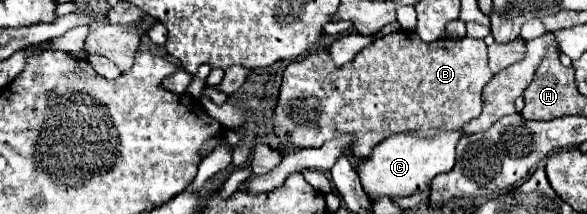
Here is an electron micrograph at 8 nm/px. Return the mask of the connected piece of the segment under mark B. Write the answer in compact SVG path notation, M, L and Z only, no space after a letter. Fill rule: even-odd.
M400 30L400 32L392 32L392 34L386 34L382 38L378 38L376 42L372 42L370 46L366 46L364 50L360 50L356 54L356 58L348 64L344 64L342 68L334 68L332 66L332 60L328 58L328 52L324 50L316 50L312 52L310 56L302 58L302 60L296 60L296 62L290 62L284 70L284 80L282 80L282 88L280 88L280 102L274 110L274 132L282 138L286 138L288 142L292 142L294 146L298 148L320 148L324 142L336 138L336 136L354 136L356 138L356 144L352 146L352 152L356 152L356 158L368 158L372 154L372 148L376 144L380 144L384 138L388 138L390 134L396 134L396 132L406 132L410 128L444 128L444 130L452 130L452 128L462 128L466 122L470 122L472 118L478 118L480 112L482 112L482 90L484 86L492 80L494 72L486 66L486 44L484 40L476 40L476 38L442 38L442 40L436 40L432 44L426 44L420 40L420 36L416 32L410 32L410 30Z

